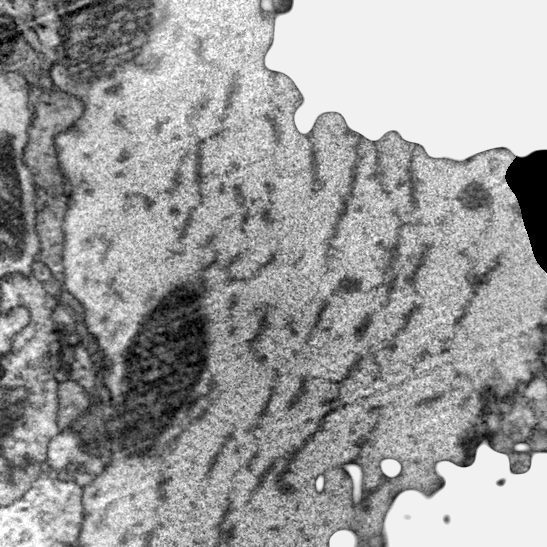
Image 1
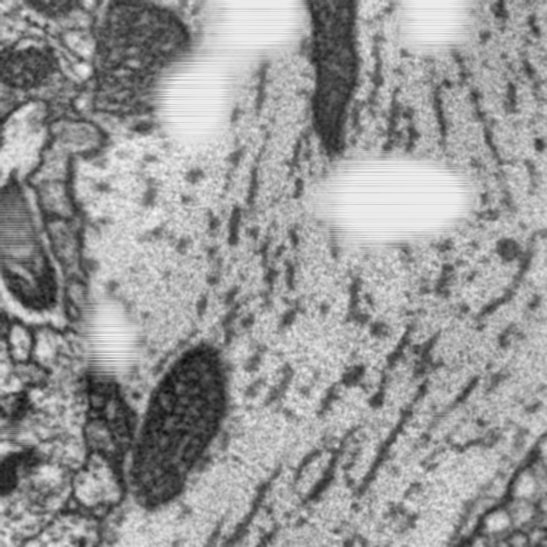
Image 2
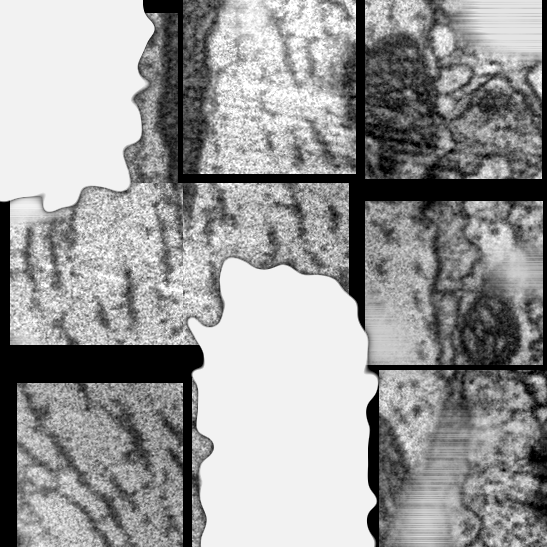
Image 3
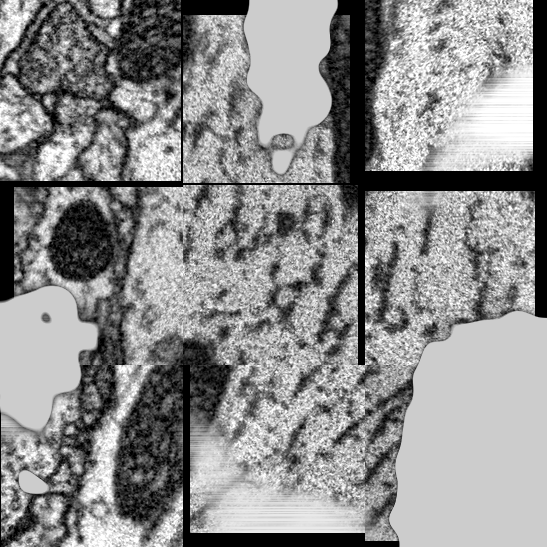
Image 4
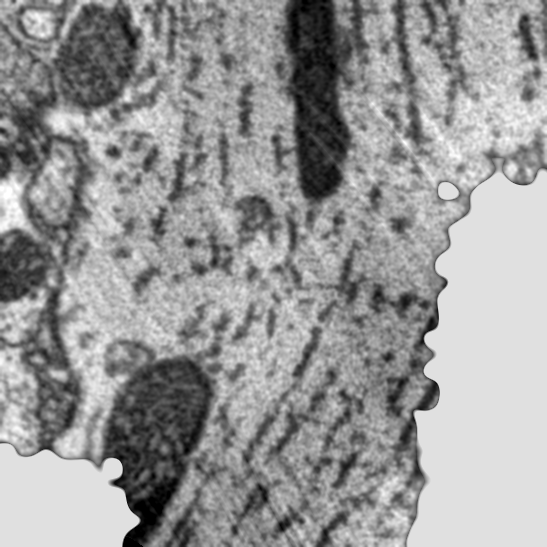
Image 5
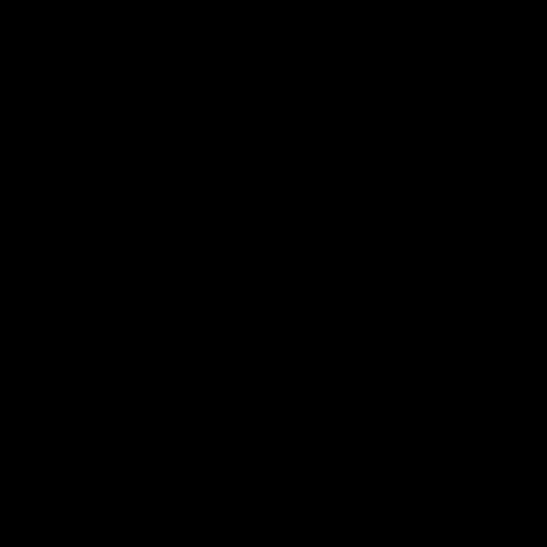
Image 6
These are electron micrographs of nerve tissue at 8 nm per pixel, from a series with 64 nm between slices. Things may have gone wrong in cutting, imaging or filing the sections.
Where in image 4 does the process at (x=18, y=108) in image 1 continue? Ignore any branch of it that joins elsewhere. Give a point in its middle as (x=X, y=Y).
(x=73, y=253)

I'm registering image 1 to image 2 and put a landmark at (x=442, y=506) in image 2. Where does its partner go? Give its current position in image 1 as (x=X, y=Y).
(x=433, y=453)

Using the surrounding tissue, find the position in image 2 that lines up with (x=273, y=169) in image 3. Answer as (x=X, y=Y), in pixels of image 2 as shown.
(x=252, y=143)

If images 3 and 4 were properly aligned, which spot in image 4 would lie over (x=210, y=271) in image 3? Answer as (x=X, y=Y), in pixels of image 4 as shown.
(x=321, y=241)

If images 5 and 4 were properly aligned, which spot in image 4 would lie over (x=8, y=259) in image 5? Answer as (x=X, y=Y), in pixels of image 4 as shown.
(x=78, y=237)

